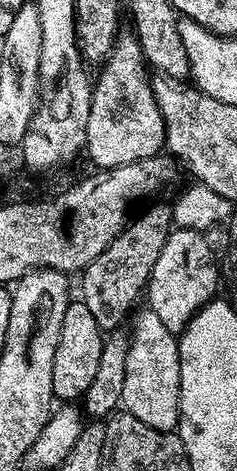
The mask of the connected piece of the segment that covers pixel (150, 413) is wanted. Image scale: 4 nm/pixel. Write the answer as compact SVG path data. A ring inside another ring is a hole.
M148 308L138 310L130 334L129 355L126 358L122 406L131 416L153 429L172 431L178 428L180 407L180 351L176 334L158 320Z

